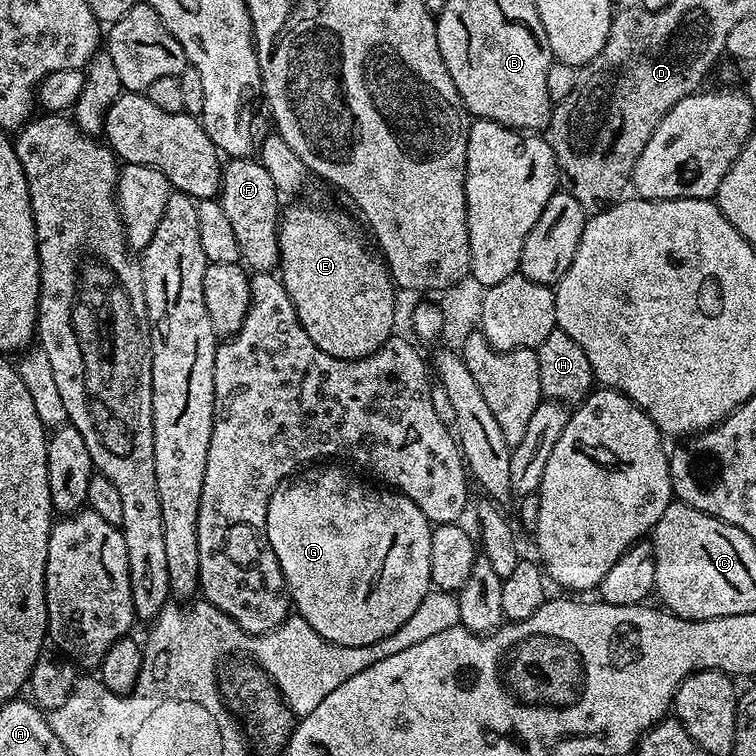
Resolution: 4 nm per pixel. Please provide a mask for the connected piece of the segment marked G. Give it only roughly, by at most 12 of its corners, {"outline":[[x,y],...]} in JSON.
{"outline":[[340,468],[283,480],[266,534],[295,611],[338,646],[433,587],[433,525]]}

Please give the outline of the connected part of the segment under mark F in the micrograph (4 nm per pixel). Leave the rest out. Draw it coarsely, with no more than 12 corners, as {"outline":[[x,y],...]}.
{"outline":[[256,158],[223,165],[222,210],[252,272],[280,262],[281,193]]}

